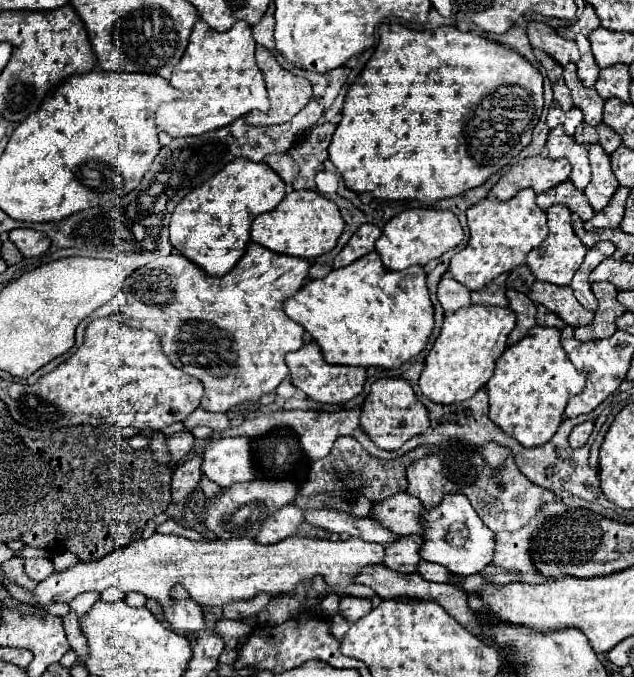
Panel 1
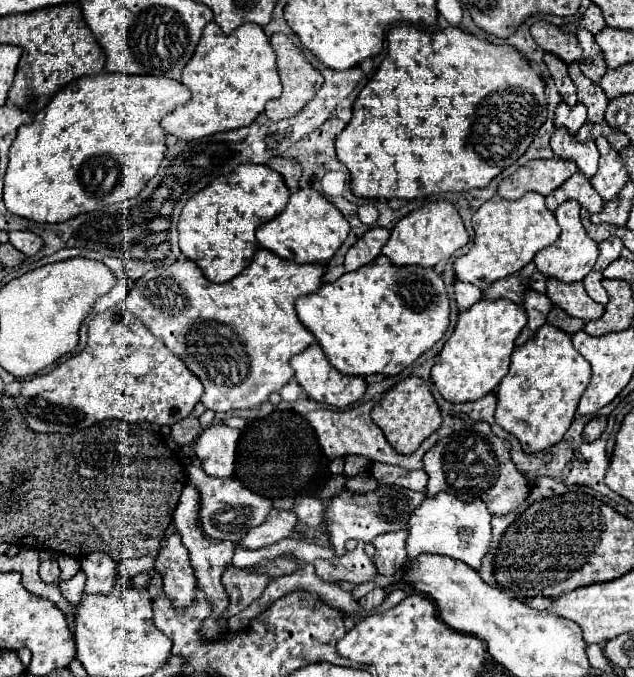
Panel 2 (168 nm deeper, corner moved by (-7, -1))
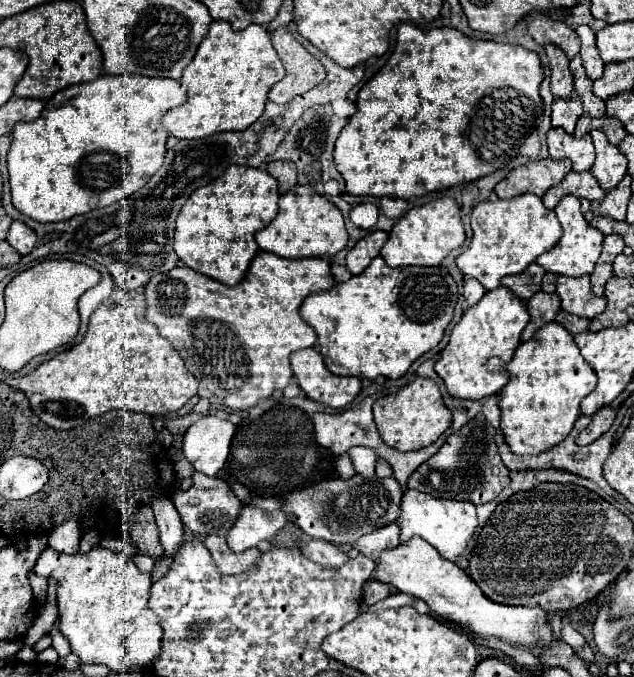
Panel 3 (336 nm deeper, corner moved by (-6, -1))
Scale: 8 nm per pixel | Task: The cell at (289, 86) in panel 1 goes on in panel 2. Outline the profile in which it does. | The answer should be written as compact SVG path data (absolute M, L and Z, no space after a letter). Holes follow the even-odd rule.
M273 34L269 40L271 40L271 48L277 54L277 72L281 76L283 94L265 106L265 116L269 120L283 120L283 118L291 118L293 114L299 114L299 110L305 108L305 102L309 102L313 94L317 94L319 86L323 84L323 76L303 58L301 50L295 48L285 34Z

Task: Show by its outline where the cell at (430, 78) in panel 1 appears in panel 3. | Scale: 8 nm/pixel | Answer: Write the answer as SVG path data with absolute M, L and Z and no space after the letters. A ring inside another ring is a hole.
M401 23L394 54L386 68L358 92L358 112L336 140L334 162L344 178L346 192L352 196L412 198L472 182L504 168L536 130L536 118L544 112L538 92L542 80L544 68L538 54L524 46L472 40L456 28L424 32L413 23Z

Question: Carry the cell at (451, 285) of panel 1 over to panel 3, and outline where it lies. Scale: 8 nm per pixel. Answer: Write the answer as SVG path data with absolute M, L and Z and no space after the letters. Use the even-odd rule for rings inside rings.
M468 278L466 282L464 282L464 300L468 302L468 306L474 306L482 296L484 296L484 288L482 288L482 284L478 282L478 280L472 280L472 278Z

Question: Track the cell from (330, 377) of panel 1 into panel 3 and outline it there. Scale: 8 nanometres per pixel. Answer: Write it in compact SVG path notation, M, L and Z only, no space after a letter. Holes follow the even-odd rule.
M316 348L292 352L290 364L298 386L310 400L316 400L330 408L344 408L360 394L360 380L330 374Z

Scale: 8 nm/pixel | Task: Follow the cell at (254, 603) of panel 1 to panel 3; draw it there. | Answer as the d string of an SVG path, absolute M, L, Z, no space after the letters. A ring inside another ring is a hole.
M214 534L202 538L202 542L210 550L214 562L216 562L216 566L218 566L218 570L222 574L240 574L240 572L246 572L260 558L260 550L258 548L244 550L244 552L236 554L236 552L228 550L226 538L216 538Z

